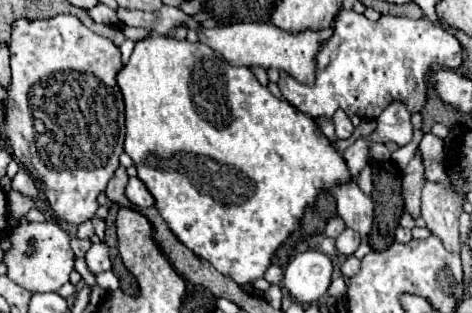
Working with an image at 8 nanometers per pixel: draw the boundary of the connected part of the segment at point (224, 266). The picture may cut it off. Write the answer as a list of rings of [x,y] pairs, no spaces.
[[[152,34],[150,38],[136,42],[136,48],[130,56],[130,62],[118,74],[118,86],[122,90],[124,104],[126,104],[126,142],[124,142],[124,150],[134,160],[134,166],[138,170],[138,178],[144,182],[144,186],[152,194],[156,210],[162,214],[162,218],[170,226],[172,234],[186,248],[190,248],[198,258],[210,262],[214,266],[214,270],[218,270],[222,276],[234,280],[238,286],[248,286],[256,278],[264,276],[264,272],[270,266],[272,254],[298,228],[298,224],[304,216],[304,210],[314,206],[320,192],[328,192],[328,190],[336,188],[338,184],[354,180],[346,162],[344,162],[344,158],[342,158],[342,154],[318,130],[316,122],[310,116],[302,114],[300,110],[296,110],[288,102],[282,102],[276,96],[272,96],[272,92],[268,88],[258,84],[258,80],[256,80],[256,76],[252,74],[250,68],[230,66],[222,58],[222,54],[210,50],[210,46],[206,46],[202,42],[196,42],[196,44],[192,44],[188,40],[178,42],[176,38],[168,38],[168,36],[160,36],[160,34]]]

